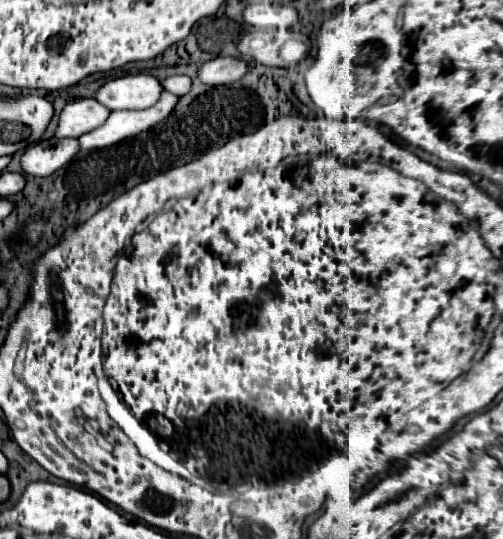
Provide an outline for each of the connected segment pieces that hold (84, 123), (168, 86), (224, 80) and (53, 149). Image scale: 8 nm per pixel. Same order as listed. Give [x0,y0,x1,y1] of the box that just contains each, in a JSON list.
[[55,99,111,137],[163,75,193,95],[199,57,249,85],[21,139,79,177]]

